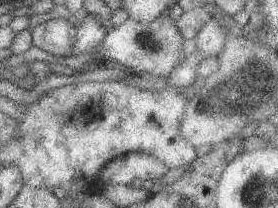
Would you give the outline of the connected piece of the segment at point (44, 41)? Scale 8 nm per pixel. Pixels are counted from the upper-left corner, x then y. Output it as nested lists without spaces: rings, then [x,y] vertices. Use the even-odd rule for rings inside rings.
[[[49,19],[32,28],[32,45],[62,61],[65,56],[71,54],[73,42],[76,40],[75,32],[75,24],[70,24],[68,20]]]

